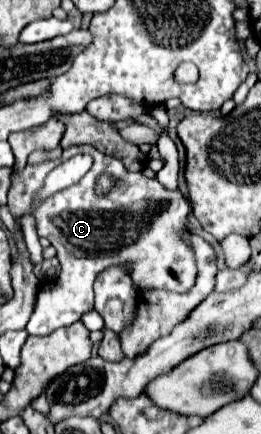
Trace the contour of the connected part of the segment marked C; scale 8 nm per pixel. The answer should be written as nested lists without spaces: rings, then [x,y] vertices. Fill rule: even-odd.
[[[71,146],[63,150],[61,158],[45,162],[63,162],[75,154],[91,154],[91,170],[75,186],[57,192],[35,210],[37,234],[51,242],[61,264],[59,278],[39,287],[37,302],[27,324],[27,332],[37,336],[69,326],[91,310],[93,282],[111,266],[127,266],[137,292],[143,292],[145,288],[189,292],[197,276],[193,248],[185,244],[185,232],[191,230],[191,202],[178,189],[169,190],[143,172],[127,170],[121,160],[103,154],[93,146]],[[103,174],[111,176],[115,186],[99,196],[95,184]]]

